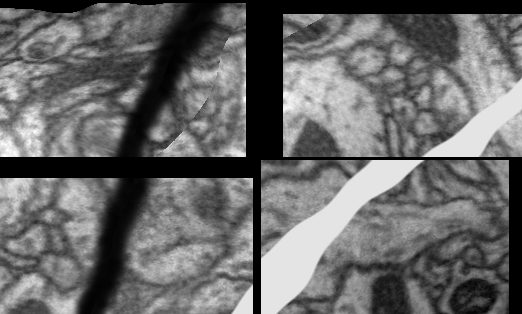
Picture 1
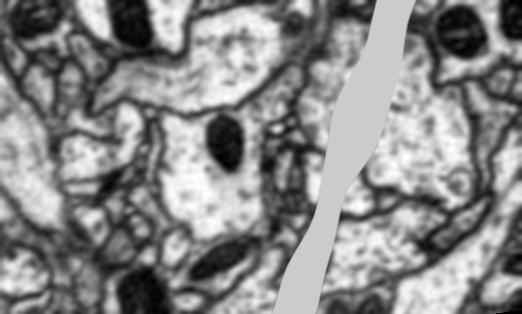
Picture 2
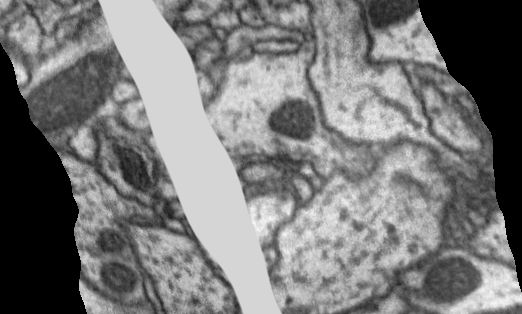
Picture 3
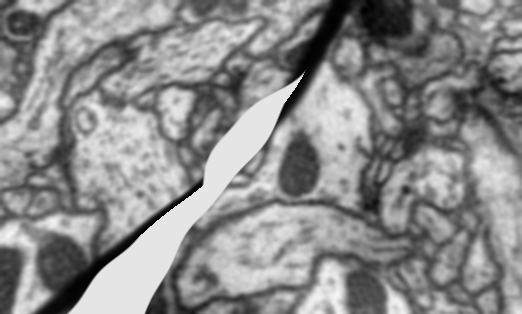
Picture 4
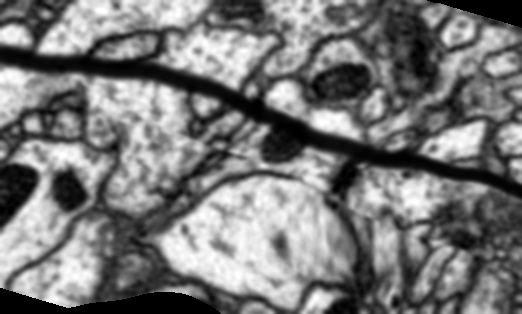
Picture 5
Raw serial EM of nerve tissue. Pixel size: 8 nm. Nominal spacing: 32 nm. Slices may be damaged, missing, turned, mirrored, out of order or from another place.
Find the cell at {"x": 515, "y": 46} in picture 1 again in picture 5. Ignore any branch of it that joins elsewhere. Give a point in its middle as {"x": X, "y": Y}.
{"x": 513, "y": 138}

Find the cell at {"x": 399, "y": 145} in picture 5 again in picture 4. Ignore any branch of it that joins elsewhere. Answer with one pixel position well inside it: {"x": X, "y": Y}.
{"x": 394, "y": 94}

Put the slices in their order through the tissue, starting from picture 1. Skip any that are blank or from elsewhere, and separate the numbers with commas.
1, 3, 2, 4, 5

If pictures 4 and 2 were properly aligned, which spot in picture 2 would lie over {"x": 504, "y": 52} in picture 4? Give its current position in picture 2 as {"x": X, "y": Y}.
{"x": 36, "y": 295}

